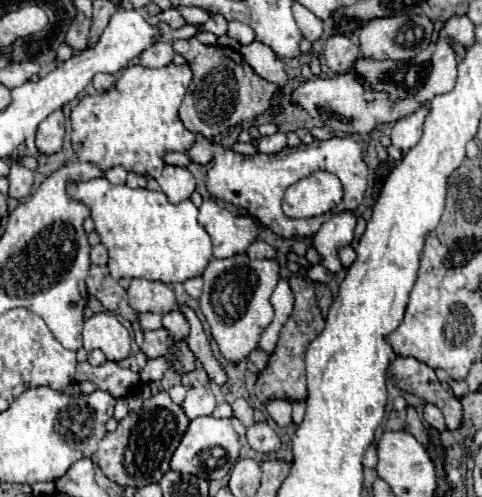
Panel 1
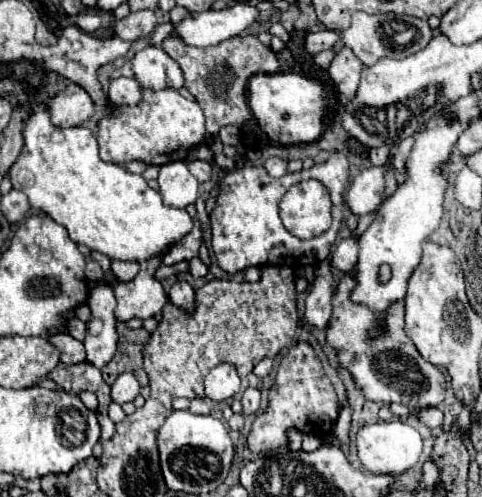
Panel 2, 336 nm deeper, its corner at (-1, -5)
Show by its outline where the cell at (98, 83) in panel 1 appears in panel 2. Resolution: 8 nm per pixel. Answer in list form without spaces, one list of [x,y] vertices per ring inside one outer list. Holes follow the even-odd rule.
[[[117,77],[109,83],[109,101],[115,105],[137,105],[141,101],[141,87],[135,79]]]

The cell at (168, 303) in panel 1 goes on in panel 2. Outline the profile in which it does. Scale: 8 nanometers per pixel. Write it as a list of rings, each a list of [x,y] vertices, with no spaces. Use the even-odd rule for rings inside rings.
[[[161,257],[143,261],[135,279],[113,285],[113,291],[117,297],[115,317],[119,321],[129,321],[133,317],[149,319],[163,311],[169,299],[163,285],[155,277],[159,263],[161,263]]]

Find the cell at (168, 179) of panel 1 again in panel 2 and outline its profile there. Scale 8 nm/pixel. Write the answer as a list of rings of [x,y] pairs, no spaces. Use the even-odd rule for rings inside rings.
[[[185,161],[167,163],[159,169],[159,193],[167,207],[185,209],[199,197],[199,183],[189,173]]]

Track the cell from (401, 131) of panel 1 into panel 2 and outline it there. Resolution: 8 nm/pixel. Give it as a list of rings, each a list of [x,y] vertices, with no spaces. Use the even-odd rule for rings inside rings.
[[[389,165],[363,169],[347,191],[347,205],[355,215],[367,215],[381,205],[385,191],[385,175]]]

